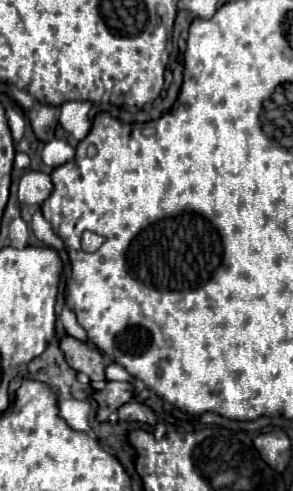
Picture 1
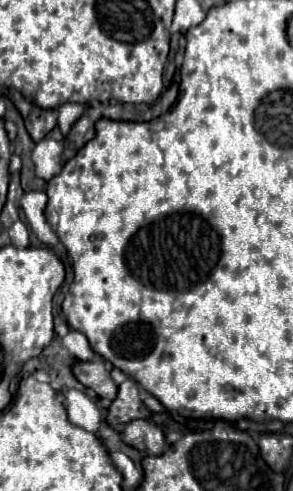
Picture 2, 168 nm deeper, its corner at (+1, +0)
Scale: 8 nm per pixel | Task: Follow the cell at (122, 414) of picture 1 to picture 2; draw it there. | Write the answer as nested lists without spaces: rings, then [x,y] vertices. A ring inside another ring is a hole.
[[[135,420],[129,422],[123,430],[123,440],[135,450],[147,452],[151,456],[163,454],[165,452],[165,438],[159,426],[147,420]]]

